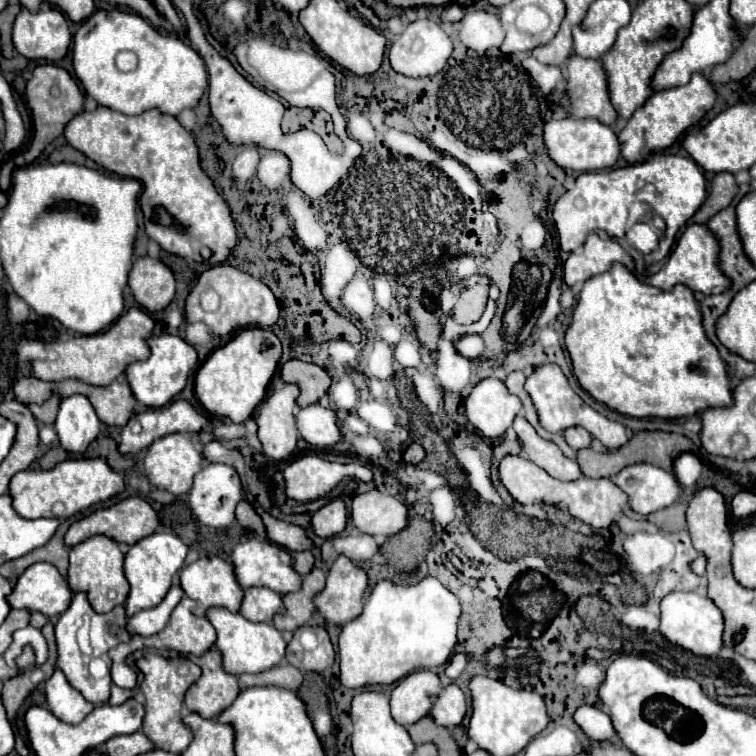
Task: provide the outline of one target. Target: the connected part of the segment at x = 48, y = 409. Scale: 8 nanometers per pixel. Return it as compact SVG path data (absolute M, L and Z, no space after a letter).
M53 395L43 405L29 405L29 409L31 409L31 413L35 415L37 421L41 421L45 425L53 425L55 417L57 417L57 411L59 411L59 403L61 403L61 399L57 395Z

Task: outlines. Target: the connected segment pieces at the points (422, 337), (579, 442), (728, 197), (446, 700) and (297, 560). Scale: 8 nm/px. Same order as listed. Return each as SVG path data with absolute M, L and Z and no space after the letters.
M415 285L409 287L409 295L411 295L411 305L407 307L407 315L411 317L411 323L413 323L413 329L415 329L415 335L419 339L419 343L427 349L427 351L435 351L437 349L437 341L439 341L439 335L441 335L441 325L439 325L439 319L425 311L419 297L419 289Z
M569 427L563 431L565 441L573 447L573 449L583 449L591 445L591 435L583 429L583 427Z
M717 173L715 179L711 181L709 195L707 195L705 203L699 207L699 211L695 213L695 217L691 221L693 223L707 223L715 213L725 209L733 201L735 193L737 193L735 177L731 173Z
M451 683L451 685L443 687L439 697L433 701L429 715L441 727L455 727L455 725L461 725L465 711L467 711L465 695L457 685Z
M293 551L291 557L293 557L293 563L291 565L293 565L293 569L299 575L309 573L313 569L313 555L311 555L311 551Z

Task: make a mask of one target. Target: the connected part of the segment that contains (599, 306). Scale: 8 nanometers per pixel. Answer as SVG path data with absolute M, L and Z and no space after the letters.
M611 263L609 271L583 283L573 309L573 321L565 333L565 347L581 387L593 399L623 415L681 419L709 407L731 405L731 385L725 363L715 345L705 337L695 297L685 285L661 291L639 281L635 273L621 263Z

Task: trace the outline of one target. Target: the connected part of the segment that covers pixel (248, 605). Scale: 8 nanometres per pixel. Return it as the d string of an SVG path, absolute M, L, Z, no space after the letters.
M251 587L245 591L239 613L249 621L269 623L275 613L283 613L281 595L267 587Z

